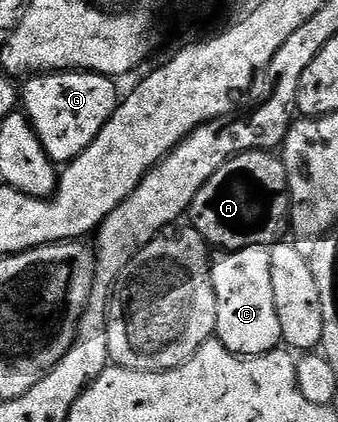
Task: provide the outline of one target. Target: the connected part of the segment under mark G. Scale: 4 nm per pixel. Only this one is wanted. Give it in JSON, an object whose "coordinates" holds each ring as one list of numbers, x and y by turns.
{"coordinates":[[49,71,23,80,22,111,32,123,40,144,57,165,67,165,94,141,118,106,118,94,111,78,97,71]]}

